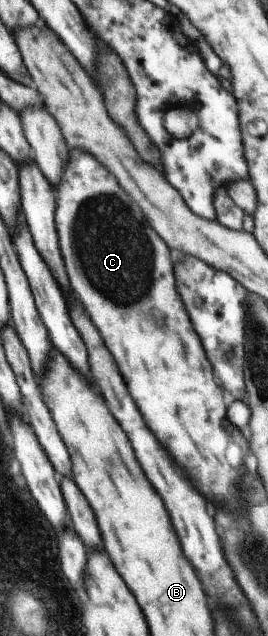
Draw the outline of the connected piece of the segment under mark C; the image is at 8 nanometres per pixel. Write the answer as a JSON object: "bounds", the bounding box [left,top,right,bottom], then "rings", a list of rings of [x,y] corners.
{"bounds":[54,152,247,506],"rings":[[[79,152],[73,160],[68,160],[63,167],[60,179],[55,186],[57,190],[57,206],[54,208],[54,225],[58,238],[58,247],[60,250],[61,260],[64,266],[65,274],[68,278],[68,286],[73,292],[73,296],[82,304],[87,314],[93,314],[93,322],[97,322],[97,330],[101,330],[101,334],[105,334],[105,342],[109,342],[109,350],[113,350],[113,358],[117,358],[117,366],[121,366],[121,374],[125,374],[125,378],[129,378],[129,390],[133,390],[133,398],[137,398],[137,402],[141,402],[141,414],[145,414],[145,418],[149,418],[149,426],[153,426],[153,434],[157,434],[157,438],[161,438],[161,442],[165,442],[165,446],[169,446],[169,450],[173,450],[173,454],[177,454],[177,462],[181,462],[181,466],[185,466],[185,470],[189,470],[189,478],[193,478],[193,482],[197,482],[197,486],[201,486],[201,494],[205,496],[213,496],[223,498],[221,502],[229,502],[229,506],[237,506],[237,488],[235,488],[235,480],[245,472],[245,468],[241,464],[231,466],[225,460],[223,450],[227,448],[243,448],[247,446],[243,442],[243,436],[235,430],[235,426],[231,426],[225,420],[225,405],[223,404],[223,396],[219,386],[213,382],[213,374],[211,374],[211,366],[203,354],[201,342],[197,338],[197,334],[191,328],[191,322],[187,318],[187,312],[179,300],[179,294],[175,290],[175,278],[173,278],[173,270],[171,270],[171,258],[169,258],[169,250],[163,244],[163,240],[159,236],[155,236],[155,232],[149,228],[149,224],[145,222],[139,206],[119,188],[117,180],[113,174],[109,174],[91,154],[87,152]]]}

